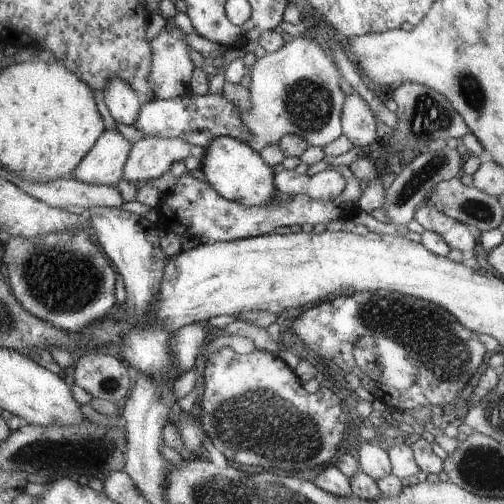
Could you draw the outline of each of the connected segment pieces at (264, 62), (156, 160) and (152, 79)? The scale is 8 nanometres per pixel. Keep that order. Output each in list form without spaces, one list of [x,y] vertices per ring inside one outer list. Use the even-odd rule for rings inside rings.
[[[286,37],[286,41],[281,49],[268,53],[263,58],[259,58],[249,69],[251,78],[249,93],[250,93],[250,108],[245,111],[240,111],[239,115],[242,119],[243,126],[247,132],[247,143],[250,148],[254,149],[254,152],[259,153],[263,148],[268,145],[278,145],[279,140],[286,135],[296,135],[302,137],[309,146],[315,146],[324,148],[327,144],[330,144],[333,140],[336,140],[340,135],[343,134],[341,127],[341,110],[345,101],[346,94],[342,92],[338,85],[338,70],[336,69],[336,63],[330,54],[330,49],[324,42],[319,40],[308,39],[307,37]]]
[[[146,137],[136,140],[123,168],[121,180],[140,187],[169,171],[174,162],[185,162],[191,144],[178,137]]]
[[[165,25],[160,34],[150,43],[151,71],[148,79],[156,99],[180,99],[189,88],[191,79],[191,60],[186,44],[182,42],[178,27]]]

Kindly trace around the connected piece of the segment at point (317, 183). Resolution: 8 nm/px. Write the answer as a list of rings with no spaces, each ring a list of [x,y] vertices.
[[[284,169],[273,178],[275,188],[289,195],[308,195],[312,200],[334,200],[344,191],[346,179],[339,172],[326,169],[318,174],[298,175],[294,170]]]

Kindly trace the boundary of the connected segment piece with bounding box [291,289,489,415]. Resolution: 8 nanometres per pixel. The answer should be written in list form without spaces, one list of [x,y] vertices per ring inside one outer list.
[[[380,289],[353,292],[350,296],[342,295],[334,300],[316,303],[304,309],[297,318],[293,318],[291,330],[294,339],[304,342],[320,358],[330,360],[340,368],[346,368],[346,372],[354,372],[365,389],[370,386],[370,382],[378,382],[382,378],[380,374],[368,374],[358,368],[358,362],[354,358],[356,346],[382,346],[382,342],[386,342],[386,346],[400,346],[396,358],[398,354],[408,356],[412,364],[412,384],[408,388],[408,396],[400,398],[396,394],[398,388],[394,388],[390,392],[392,396],[388,402],[382,390],[376,392],[374,388],[367,388],[375,397],[382,396],[383,402],[394,406],[394,410],[398,412],[412,411],[416,406],[423,406],[428,415],[439,411],[458,396],[458,392],[470,382],[470,378],[480,368],[480,364],[489,357],[479,335],[462,326],[445,308],[412,295]]]

